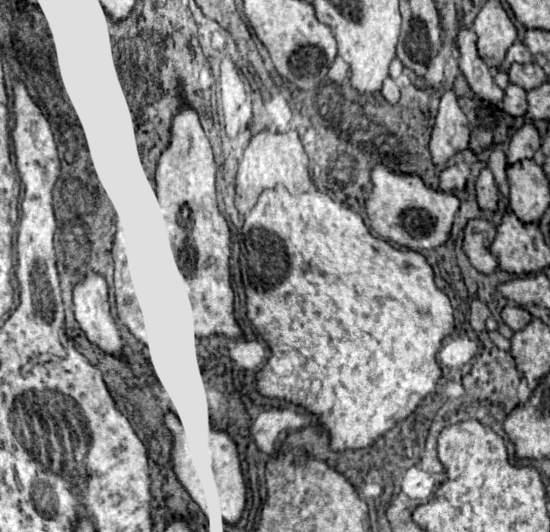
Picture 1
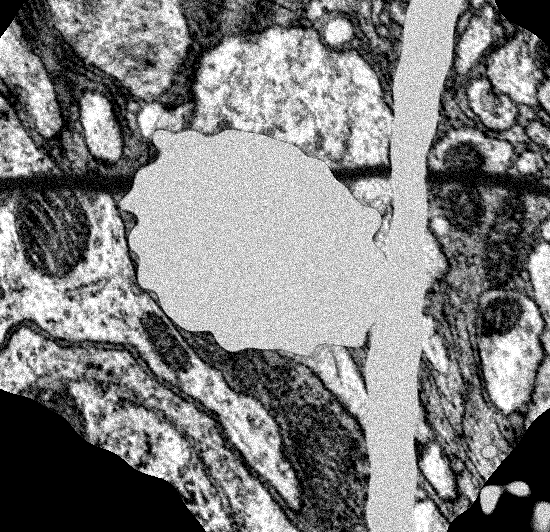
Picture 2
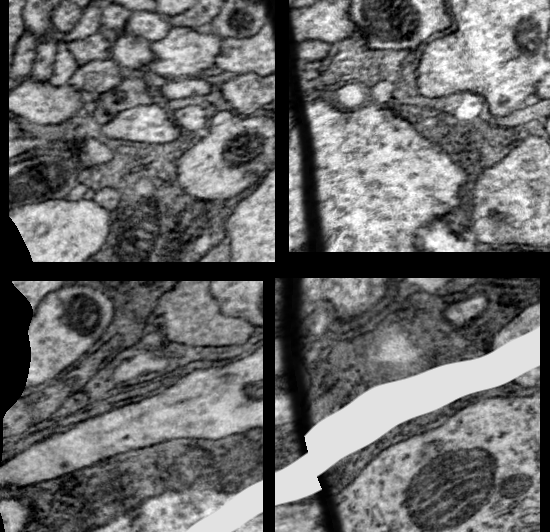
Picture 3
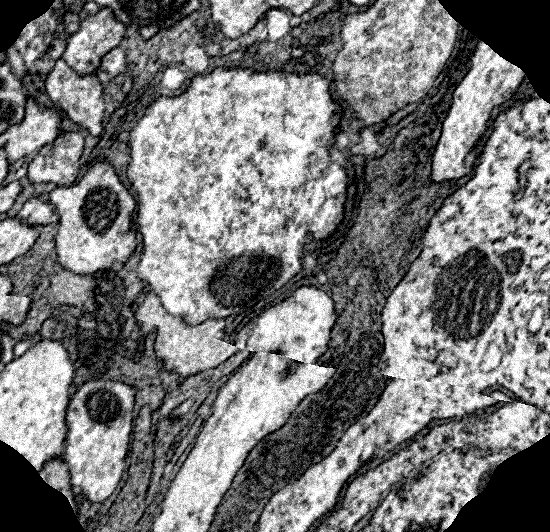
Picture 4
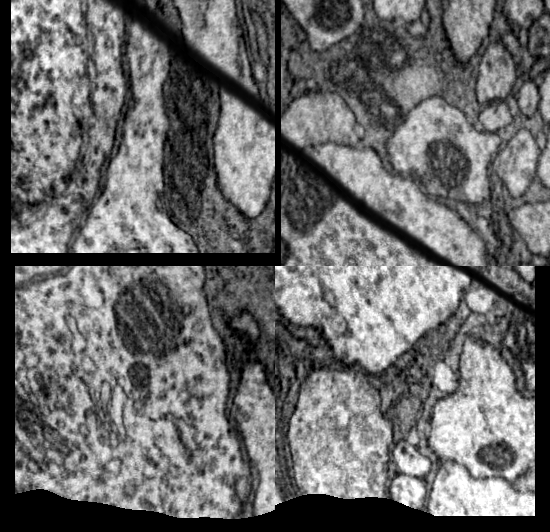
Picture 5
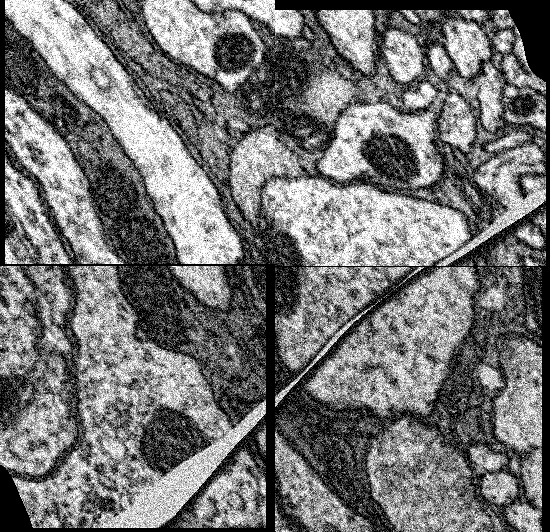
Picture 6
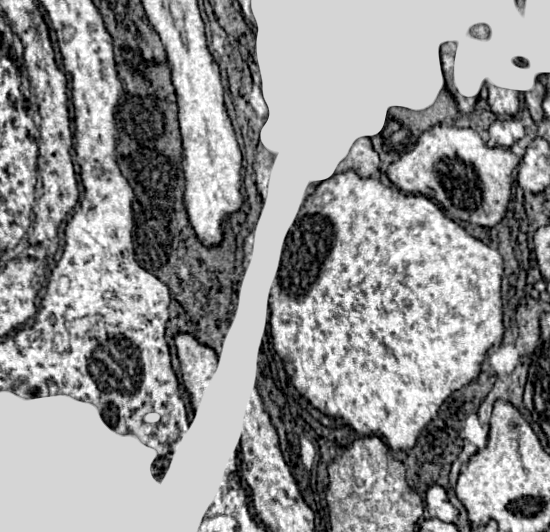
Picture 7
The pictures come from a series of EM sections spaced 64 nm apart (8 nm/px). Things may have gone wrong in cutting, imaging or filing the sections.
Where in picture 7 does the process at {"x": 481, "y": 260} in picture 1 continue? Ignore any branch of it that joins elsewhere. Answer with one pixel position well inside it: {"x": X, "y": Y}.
{"x": 537, "y": 175}

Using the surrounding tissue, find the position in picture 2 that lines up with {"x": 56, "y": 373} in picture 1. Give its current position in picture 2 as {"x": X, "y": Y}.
{"x": 96, "y": 260}

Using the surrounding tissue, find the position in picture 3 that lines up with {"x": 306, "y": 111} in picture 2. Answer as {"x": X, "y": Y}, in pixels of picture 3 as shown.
{"x": 324, "y": 168}

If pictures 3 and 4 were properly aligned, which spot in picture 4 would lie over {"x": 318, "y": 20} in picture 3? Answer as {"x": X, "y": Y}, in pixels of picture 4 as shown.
{"x": 95, "y": 38}

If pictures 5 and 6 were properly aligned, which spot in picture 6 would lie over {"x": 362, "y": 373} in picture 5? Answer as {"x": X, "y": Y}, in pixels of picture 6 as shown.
{"x": 414, "y": 415}

